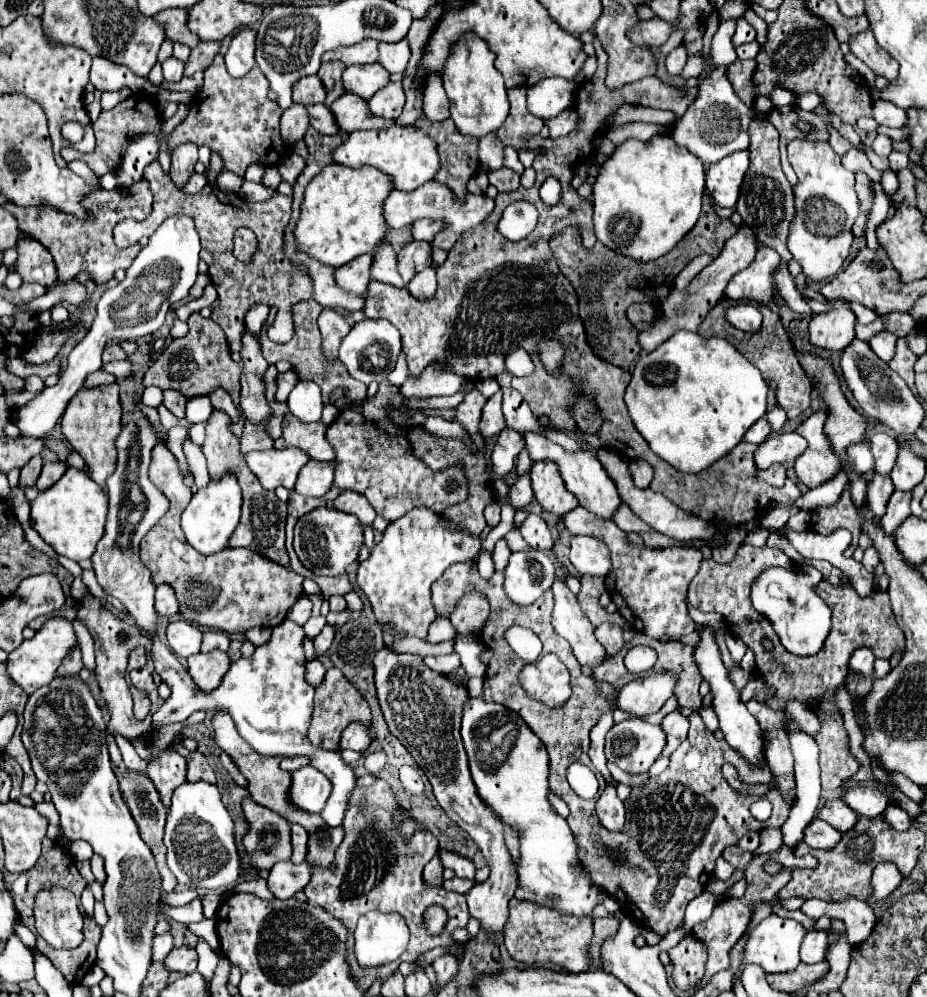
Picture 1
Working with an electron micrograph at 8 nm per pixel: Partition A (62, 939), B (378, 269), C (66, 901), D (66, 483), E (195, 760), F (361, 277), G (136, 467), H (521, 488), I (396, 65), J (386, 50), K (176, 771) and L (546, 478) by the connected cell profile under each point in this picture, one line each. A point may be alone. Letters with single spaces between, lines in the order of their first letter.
A C
B
D
E
F
G
H
I J
K
L

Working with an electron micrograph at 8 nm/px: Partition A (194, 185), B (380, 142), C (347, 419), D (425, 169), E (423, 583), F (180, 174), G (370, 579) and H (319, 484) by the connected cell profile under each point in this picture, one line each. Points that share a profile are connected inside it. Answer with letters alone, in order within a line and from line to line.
A
B D
C
E G
F
H

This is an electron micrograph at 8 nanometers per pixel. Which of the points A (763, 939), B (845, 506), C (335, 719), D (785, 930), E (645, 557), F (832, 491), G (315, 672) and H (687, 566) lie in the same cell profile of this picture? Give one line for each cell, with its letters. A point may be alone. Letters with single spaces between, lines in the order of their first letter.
A D
B
C
E H
F
G

